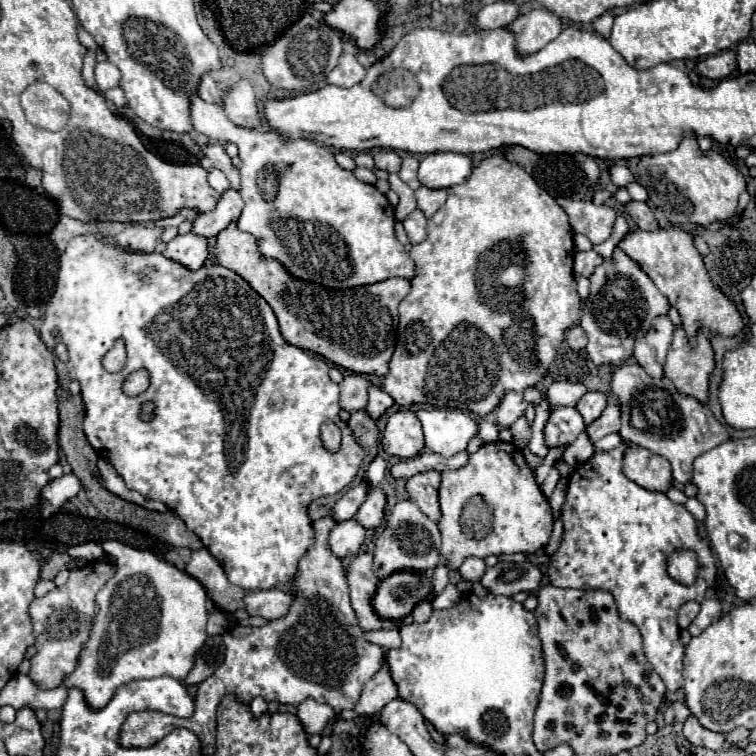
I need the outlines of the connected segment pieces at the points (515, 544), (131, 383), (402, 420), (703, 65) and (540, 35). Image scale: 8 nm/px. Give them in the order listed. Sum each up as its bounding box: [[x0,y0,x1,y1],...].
[[438,442,554,570],[124,370,148,396],[382,410,424,458],[694,50,738,80],[508,8,562,56]]

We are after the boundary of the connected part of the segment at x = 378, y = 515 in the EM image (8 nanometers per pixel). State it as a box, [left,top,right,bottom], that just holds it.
[354,488,386,528]

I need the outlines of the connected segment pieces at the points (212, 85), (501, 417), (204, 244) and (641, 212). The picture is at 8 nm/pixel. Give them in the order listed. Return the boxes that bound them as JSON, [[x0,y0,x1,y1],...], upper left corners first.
[[198,74,222,104],[496,392,526,428],[164,232,208,270],[626,200,656,230]]

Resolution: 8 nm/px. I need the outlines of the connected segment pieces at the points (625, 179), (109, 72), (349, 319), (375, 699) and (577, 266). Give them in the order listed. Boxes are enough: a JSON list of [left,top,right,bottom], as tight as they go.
[[608,166,634,186],[94,62,122,92],[216,222,410,374],[354,662,398,716],[574,250,602,278]]

